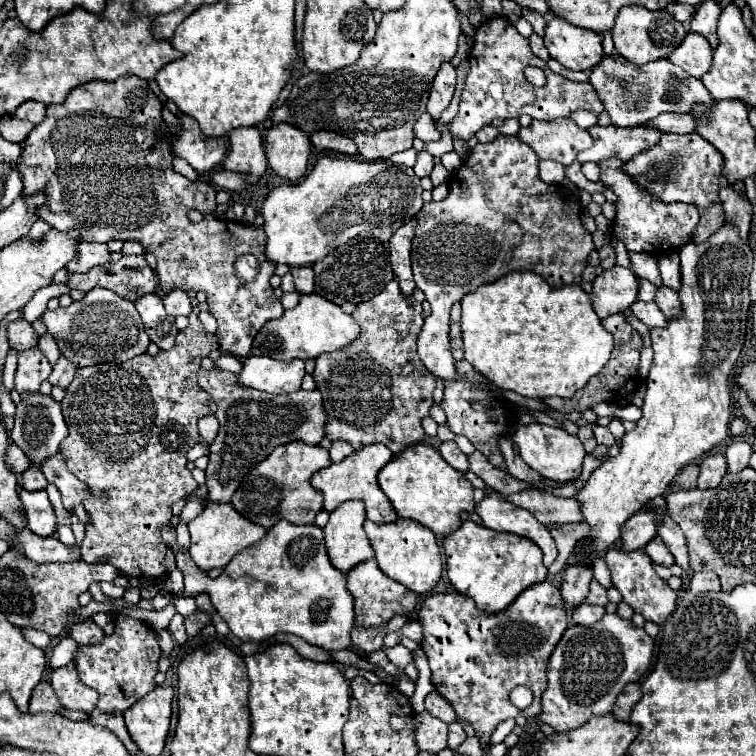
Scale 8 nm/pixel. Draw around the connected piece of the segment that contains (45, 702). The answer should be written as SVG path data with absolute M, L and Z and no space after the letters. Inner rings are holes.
M42 680L32 692L30 712L38 714L38 712L62 712L62 710L64 710L64 706L60 704L56 692L52 690L52 686L46 680Z

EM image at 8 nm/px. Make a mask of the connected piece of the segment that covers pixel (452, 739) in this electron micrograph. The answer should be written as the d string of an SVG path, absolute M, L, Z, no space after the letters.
M452 722L450 724L450 732L448 732L448 748L456 750L464 740L466 740L466 732L464 732L462 724L460 722Z

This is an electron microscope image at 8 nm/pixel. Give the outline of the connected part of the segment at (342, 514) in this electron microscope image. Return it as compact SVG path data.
M358 500L340 504L324 526L328 558L340 572L350 572L360 562L374 558L364 532L364 504Z

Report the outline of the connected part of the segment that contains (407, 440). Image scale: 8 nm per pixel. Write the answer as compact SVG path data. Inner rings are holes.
M394 278L394 284L390 284L390 288L384 288L382 292L378 292L378 296L374 296L368 302L360 302L356 306L354 318L362 328L360 336L342 350L318 356L312 374L316 388L322 392L324 408L328 416L326 438L344 440L352 444L354 450L360 450L368 444L384 444L394 454L398 454L402 452L402 448L424 440L424 430L420 422L424 416L428 416L428 410L434 404L432 392L436 388L436 380L416 354L416 338L424 324L422 304L414 298L402 296L398 288L398 280Z

